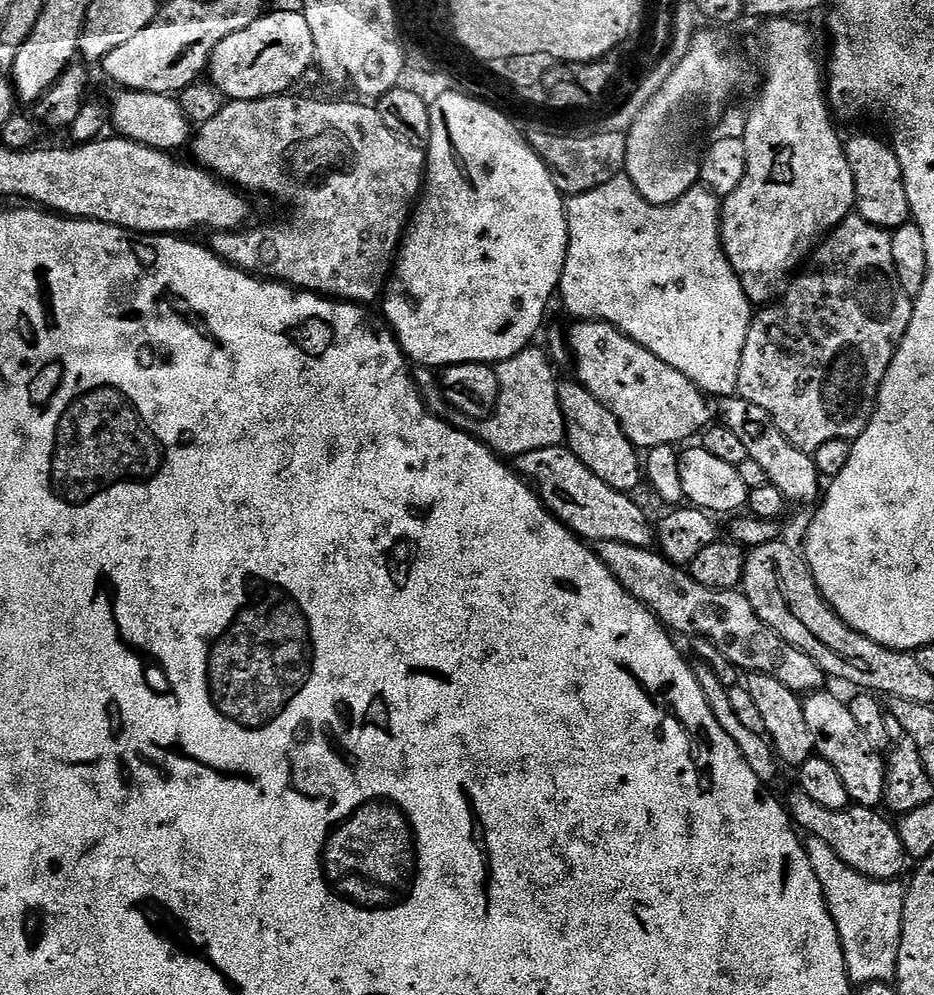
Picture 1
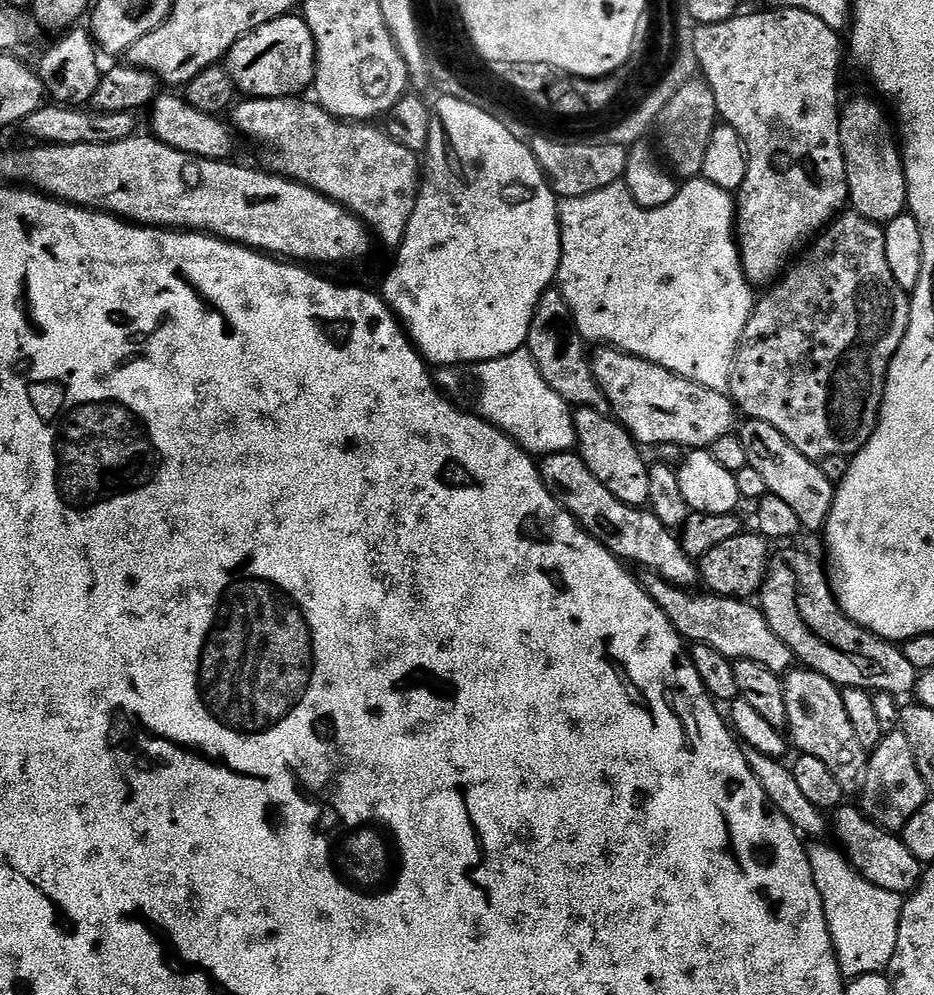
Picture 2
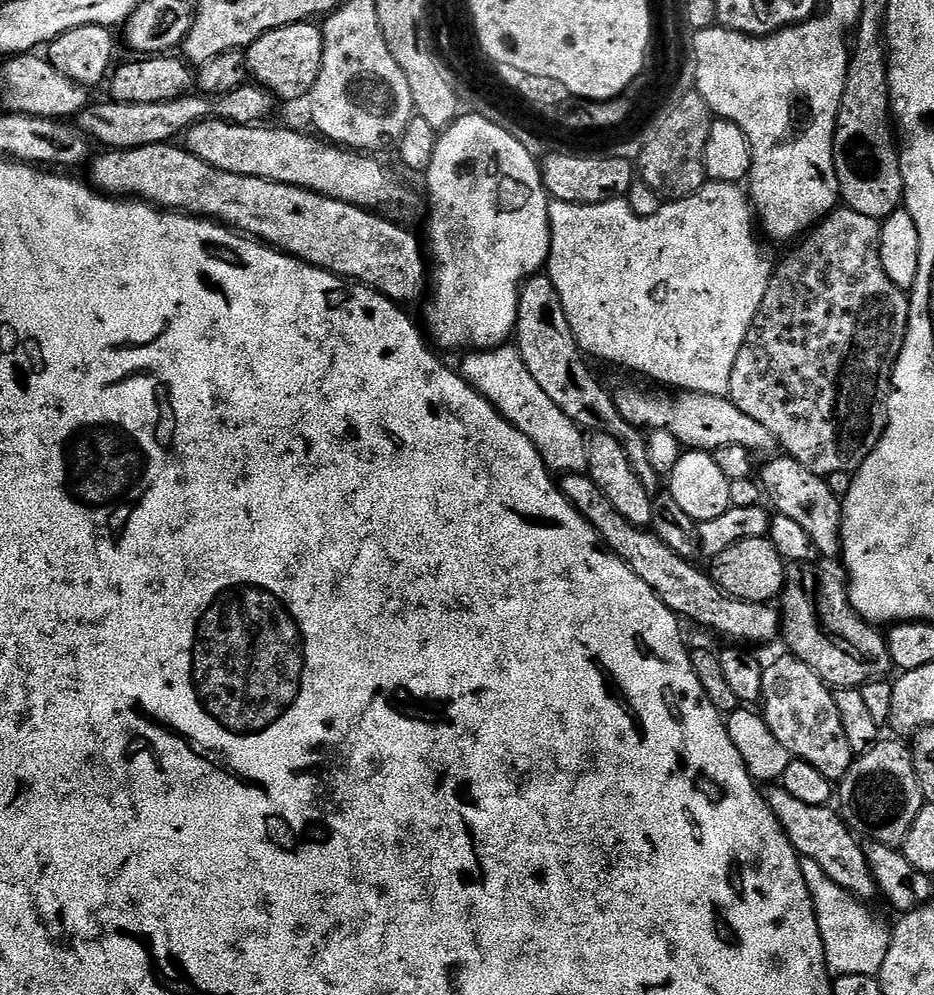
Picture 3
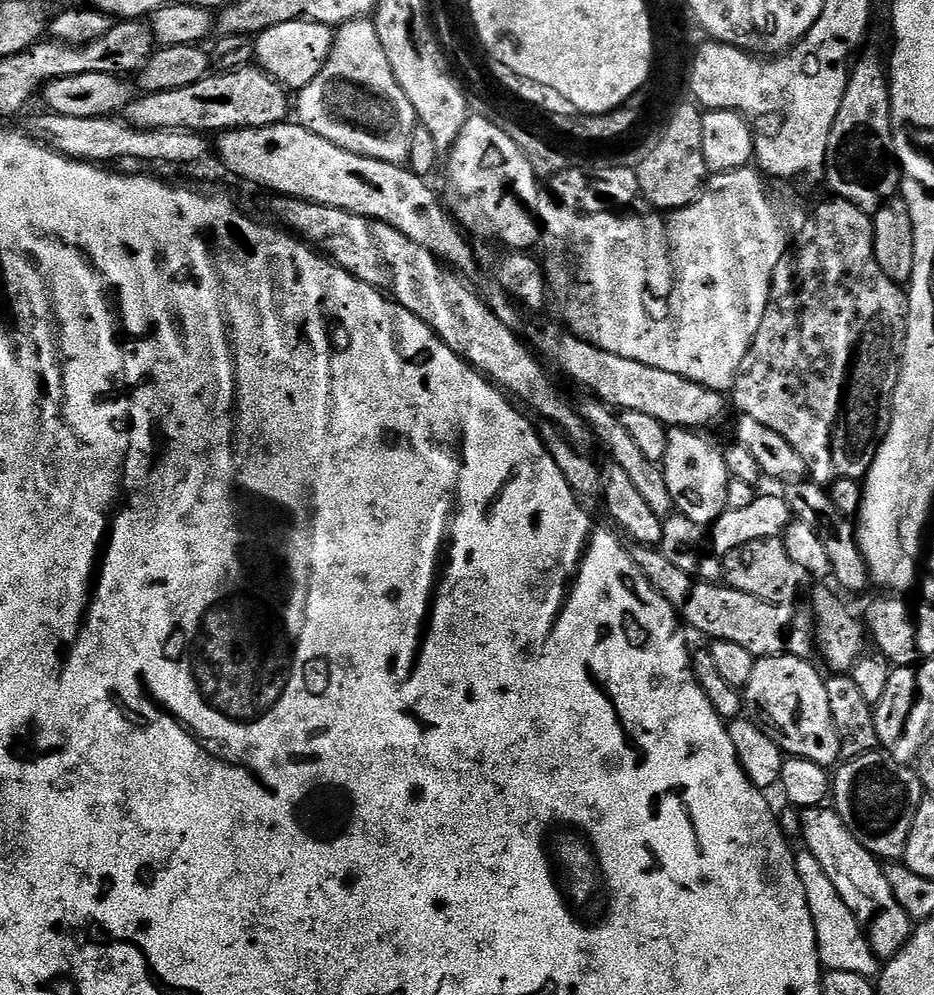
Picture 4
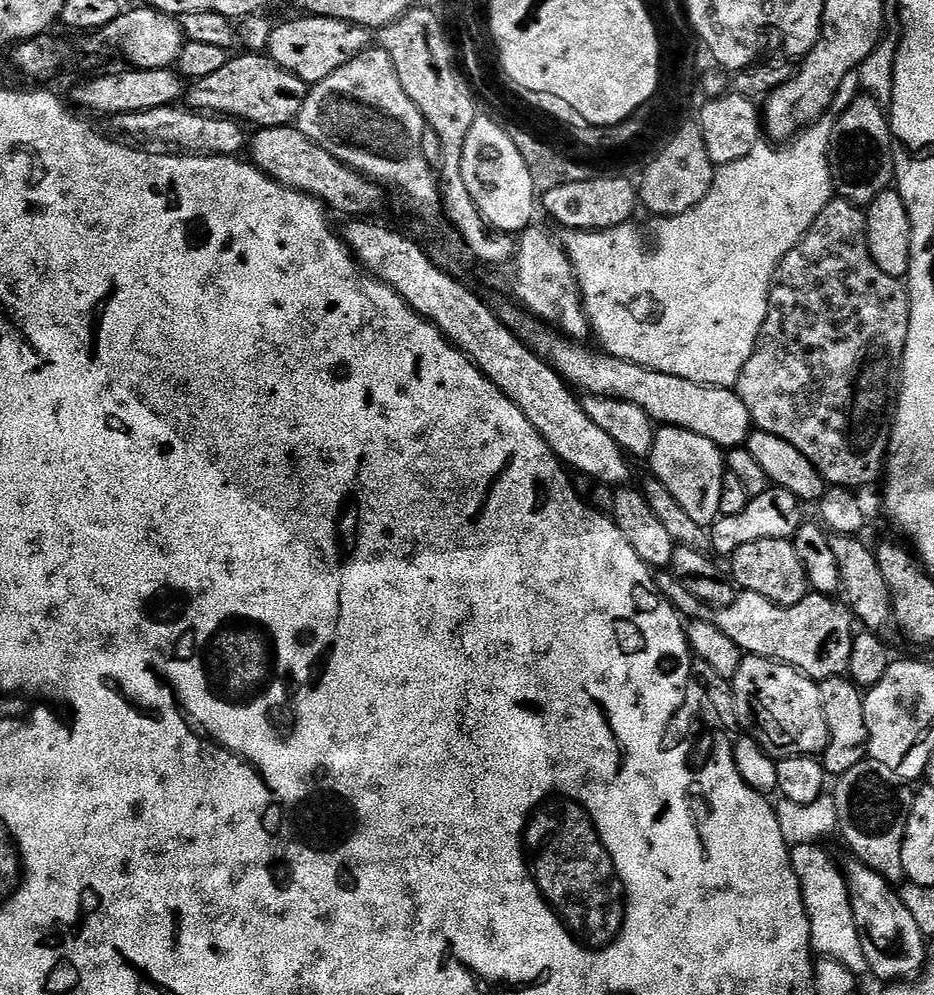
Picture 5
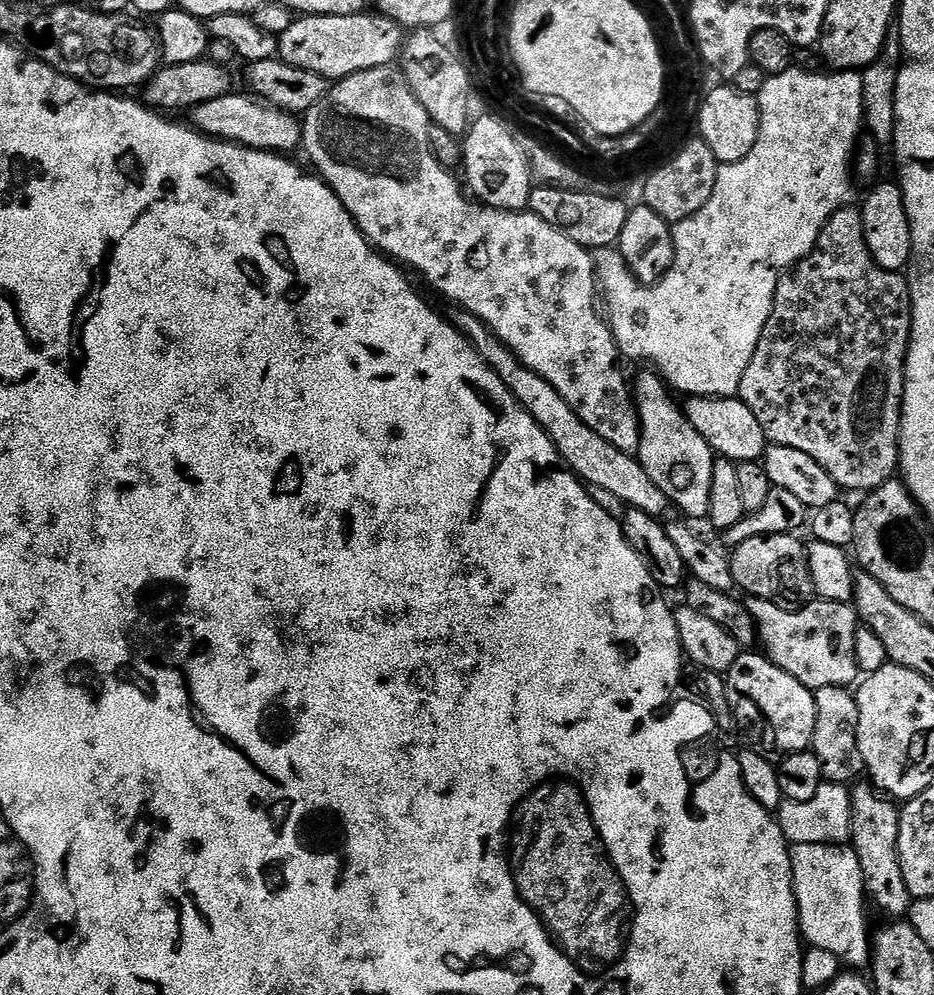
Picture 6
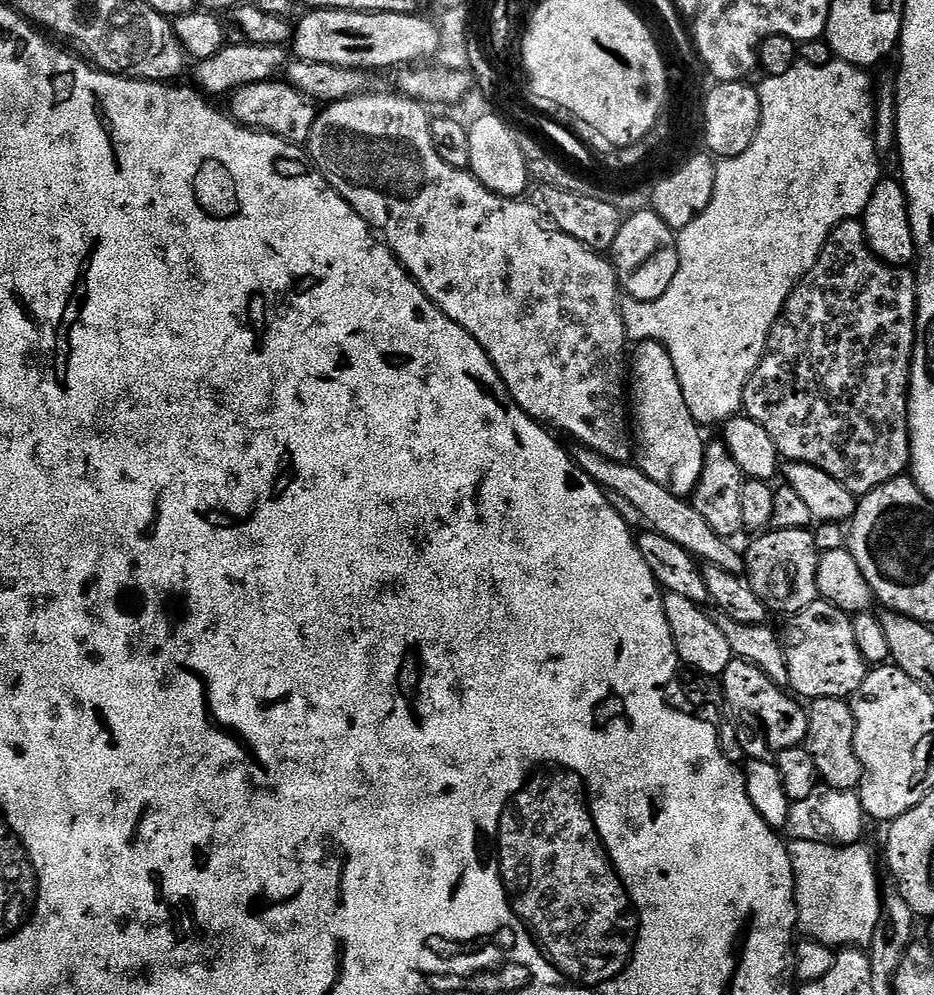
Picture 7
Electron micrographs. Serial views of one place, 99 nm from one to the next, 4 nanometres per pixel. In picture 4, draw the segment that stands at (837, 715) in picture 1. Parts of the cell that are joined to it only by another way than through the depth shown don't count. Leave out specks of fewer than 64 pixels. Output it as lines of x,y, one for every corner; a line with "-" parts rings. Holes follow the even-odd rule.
785,654
783,656
765,656
757,659
754,674
750,674
742,695
749,705
760,711
758,723
768,736
780,747
780,751
789,757
801,756
803,760
814,762
818,766
831,769
841,763
840,735
834,726
834,714
830,710
830,698
826,694
826,680
811,659
803,656

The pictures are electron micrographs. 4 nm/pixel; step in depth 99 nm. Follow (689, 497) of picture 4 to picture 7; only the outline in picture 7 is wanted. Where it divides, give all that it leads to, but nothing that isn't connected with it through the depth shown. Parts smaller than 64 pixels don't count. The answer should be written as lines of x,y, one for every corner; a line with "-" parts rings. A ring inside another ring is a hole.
641,340
635,347
630,352
630,379
626,384
630,416
634,421
635,463
641,472
654,478
658,486
666,486
670,494
691,497
704,465
706,440
700,437
701,425
690,414
686,398
682,398
682,386
666,346
653,340

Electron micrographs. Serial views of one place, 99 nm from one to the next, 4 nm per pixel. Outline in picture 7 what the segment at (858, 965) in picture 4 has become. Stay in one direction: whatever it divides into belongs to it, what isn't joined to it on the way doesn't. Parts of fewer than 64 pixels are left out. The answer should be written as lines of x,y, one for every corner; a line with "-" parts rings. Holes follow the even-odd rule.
792,840
788,853
796,879
796,919
805,937
827,944
833,950
847,947
867,949
874,938
876,920
880,917
881,885
876,885
876,864
872,852
863,843
852,845
823,844
822,842

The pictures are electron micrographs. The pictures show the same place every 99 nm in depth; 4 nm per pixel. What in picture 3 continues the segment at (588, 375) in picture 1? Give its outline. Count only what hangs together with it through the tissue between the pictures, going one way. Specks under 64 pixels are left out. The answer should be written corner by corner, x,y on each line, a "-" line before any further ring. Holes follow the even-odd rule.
624,388
616,396
616,405
635,428
651,430
665,428
678,438
678,442
685,449
699,450
711,453
722,446
746,446
753,454
759,452
771,453
777,447
776,439
762,426
762,422
754,422
728,396
711,396
701,392
687,392
680,390
676,397
659,396
656,392
647,392
644,388
-
771,448
773,448
771,450

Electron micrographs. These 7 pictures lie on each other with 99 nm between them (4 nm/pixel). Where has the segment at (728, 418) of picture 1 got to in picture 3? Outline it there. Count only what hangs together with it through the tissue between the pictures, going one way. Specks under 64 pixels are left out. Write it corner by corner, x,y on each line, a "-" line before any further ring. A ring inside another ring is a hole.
787,454
773,455
762,475
762,488
765,493
772,495
776,503
775,511
786,518
794,518
806,534
810,534
812,545
825,561
839,561
842,556
840,546
840,509
842,500
839,495
832,493
832,488
827,484
825,477
819,472
811,472
802,462

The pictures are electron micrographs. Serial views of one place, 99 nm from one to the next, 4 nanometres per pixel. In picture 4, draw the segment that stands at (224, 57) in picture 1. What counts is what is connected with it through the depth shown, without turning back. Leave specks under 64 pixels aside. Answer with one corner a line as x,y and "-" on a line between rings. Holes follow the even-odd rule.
295,20
294,22
282,22
282,26
270,26
270,30
259,33
255,37
256,59
255,63
263,68
272,79
284,85
288,90
299,90
306,87
322,70
322,66
328,61
328,55
332,53
333,29
324,24
315,24
313,20

